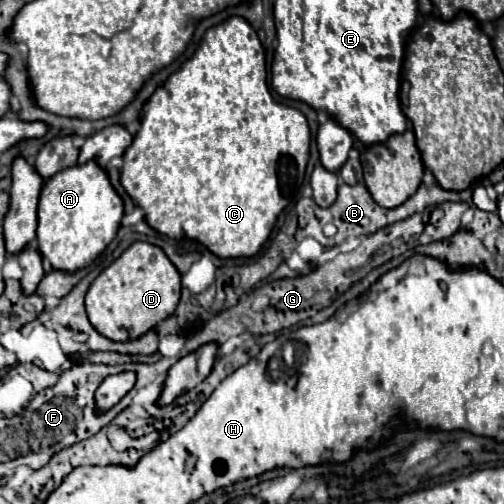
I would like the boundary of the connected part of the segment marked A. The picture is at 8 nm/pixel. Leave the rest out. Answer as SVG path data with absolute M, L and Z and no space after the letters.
M95 161L73 165L49 177L39 195L37 245L53 269L77 271L87 267L117 235L123 217L123 199L113 189L109 175Z

